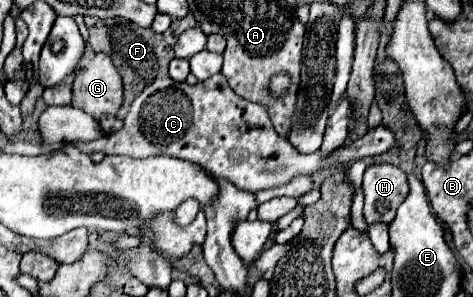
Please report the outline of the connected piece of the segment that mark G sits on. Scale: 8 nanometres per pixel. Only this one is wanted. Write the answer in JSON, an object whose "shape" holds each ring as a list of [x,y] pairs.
{"shape":[[[94,54],[72,86],[72,106],[100,120],[102,116],[116,116],[124,100],[122,78],[106,54]]]}

